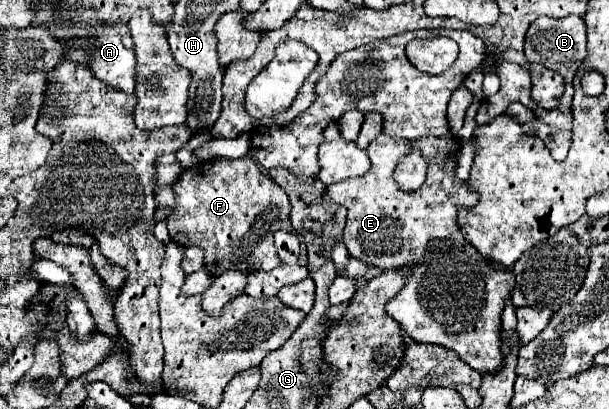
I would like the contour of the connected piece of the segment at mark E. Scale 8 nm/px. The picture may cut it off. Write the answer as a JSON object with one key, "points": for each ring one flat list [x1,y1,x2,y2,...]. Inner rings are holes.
{"points":[[380,134,374,142,368,146,368,156,372,162,372,168,360,176,342,180,338,184,328,186,328,194,334,202,348,208,348,220,344,228,344,244,352,258,368,262,370,266,382,268,382,270,398,270,402,266,410,266,410,282,402,288,402,292,386,304,386,312,400,322,400,326,406,330,406,334,414,342,422,344,438,344,444,348,454,350,468,366,472,366,478,372,490,372,502,368,502,352,500,352,500,314,504,310,506,296,514,290,514,274,510,270,500,272,492,270,488,260,470,246,458,234,458,210,472,208,478,202,478,194,472,192,466,184,456,182,454,168,456,158,460,152,460,140,454,136,448,138,418,138,418,140,394,140,392,136],[406,150,420,150,424,160,428,162,428,174,426,182,416,192,402,192,396,184,392,172,398,166,400,158,406,154]]}

